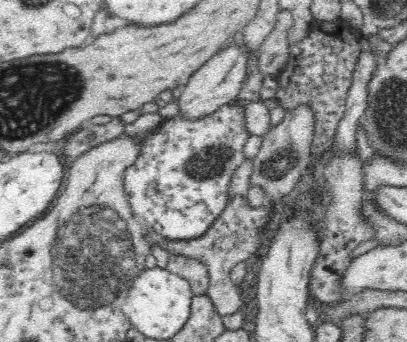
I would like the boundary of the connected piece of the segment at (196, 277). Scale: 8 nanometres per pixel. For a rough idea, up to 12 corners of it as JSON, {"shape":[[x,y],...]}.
{"shape":[[170,254],[165,268],[183,277],[194,296],[207,293],[208,269],[196,258]]}

